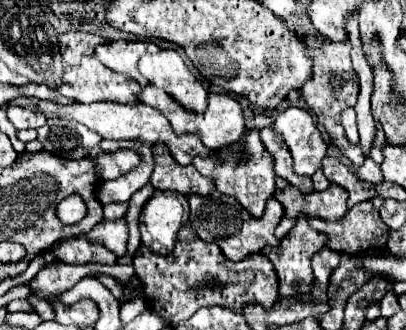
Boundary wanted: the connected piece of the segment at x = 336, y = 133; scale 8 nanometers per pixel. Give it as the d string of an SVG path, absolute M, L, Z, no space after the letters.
M335 42L323 44L323 46L321 46L321 52L315 56L313 80L309 80L309 82L303 84L301 96L305 98L309 110L311 110L311 112L315 110L317 122L331 134L331 140L341 148L343 156L347 156L353 166L361 166L363 160L365 160L365 156L363 156L363 152L361 152L359 146L351 144L351 142L343 136L343 126L341 126L341 122L339 122L341 112L343 112L347 106L355 106L355 94L359 94L359 84L357 84L357 78L355 78L353 68L351 68L349 50L351 50L349 44L335 44Z

